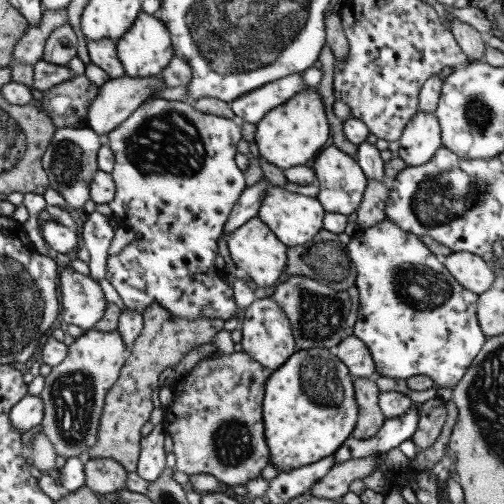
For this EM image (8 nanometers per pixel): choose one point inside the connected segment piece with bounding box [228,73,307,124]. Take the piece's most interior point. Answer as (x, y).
(250, 107)

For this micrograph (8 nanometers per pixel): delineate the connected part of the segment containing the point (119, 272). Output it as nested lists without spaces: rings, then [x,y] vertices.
[[[159,97],[149,98],[137,106],[137,108],[125,119],[120,122],[116,128],[107,133],[109,139],[108,148],[113,151],[114,162],[113,171],[110,173],[114,186],[115,197],[107,206],[111,209],[111,219],[117,222],[117,225],[141,234],[141,237],[126,245],[116,256],[106,258],[106,272],[103,281],[107,281],[112,289],[115,289],[123,306],[133,312],[142,313],[144,309],[157,302],[163,306],[167,312],[173,316],[185,318],[185,320],[195,320],[195,318],[219,318],[219,320],[229,320],[237,310],[231,287],[223,280],[220,280],[221,270],[215,266],[217,258],[217,238],[221,236],[222,225],[227,222],[227,217],[241,192],[246,187],[244,184],[242,171],[235,166],[234,156],[237,154],[237,143],[241,140],[241,128],[233,119],[223,118],[212,114],[205,114],[193,110],[192,105],[183,101],[172,101],[161,99]]]

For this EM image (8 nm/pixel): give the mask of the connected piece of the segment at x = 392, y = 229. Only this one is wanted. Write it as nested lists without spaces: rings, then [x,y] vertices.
[[[387,218],[353,234],[346,249],[356,269],[354,285],[358,309],[352,335],[369,350],[375,372],[401,380],[415,375],[427,376],[439,386],[453,388],[486,339],[476,319],[478,295],[459,285],[444,268],[442,260],[433,255],[418,236],[399,229]]]

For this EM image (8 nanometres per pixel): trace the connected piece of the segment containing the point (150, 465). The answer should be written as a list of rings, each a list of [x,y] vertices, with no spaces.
[[[163,423],[155,424],[152,430],[141,437],[139,441],[138,459],[134,474],[151,483],[159,478],[161,470],[165,468],[165,450],[163,449],[163,438],[166,431]]]

